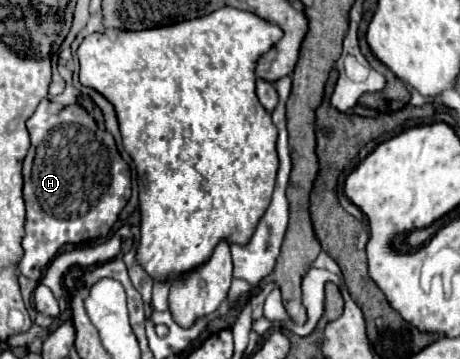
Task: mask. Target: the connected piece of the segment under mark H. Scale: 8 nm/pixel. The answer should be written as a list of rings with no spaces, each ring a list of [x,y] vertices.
[[[43,99],[27,121],[27,131],[31,137],[31,149],[23,161],[27,219],[21,241],[23,257],[17,269],[25,277],[39,281],[43,267],[49,265],[63,245],[79,245],[105,237],[111,231],[131,197],[131,179],[129,165],[121,159],[113,135],[99,131],[81,105],[49,113],[47,99]]]

